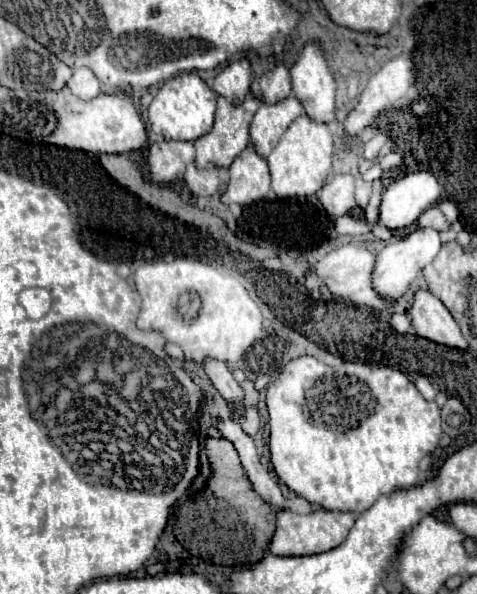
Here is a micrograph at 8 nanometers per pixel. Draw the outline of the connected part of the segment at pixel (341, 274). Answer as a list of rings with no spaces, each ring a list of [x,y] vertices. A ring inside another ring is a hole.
[[[342,245],[338,249],[330,251],[320,261],[316,261],[310,271],[316,273],[322,279],[322,283],[328,287],[328,291],[334,297],[350,301],[352,305],[366,305],[366,307],[382,311],[382,309],[390,307],[390,303],[380,301],[380,297],[376,297],[376,293],[374,293],[374,289],[370,285],[370,273],[372,273],[374,259],[376,257],[366,247],[362,247],[362,245]]]

